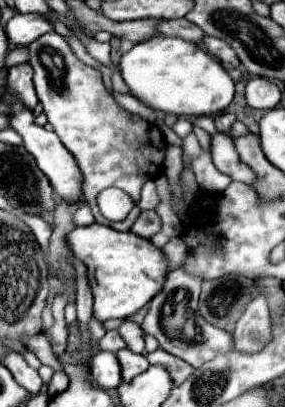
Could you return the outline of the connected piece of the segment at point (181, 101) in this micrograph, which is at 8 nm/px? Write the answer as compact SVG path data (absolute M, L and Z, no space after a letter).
M152 37L134 45L122 55L120 73L134 97L148 107L174 113L178 117L200 117L224 111L234 97L234 81L220 61L208 55L200 45L184 39Z

